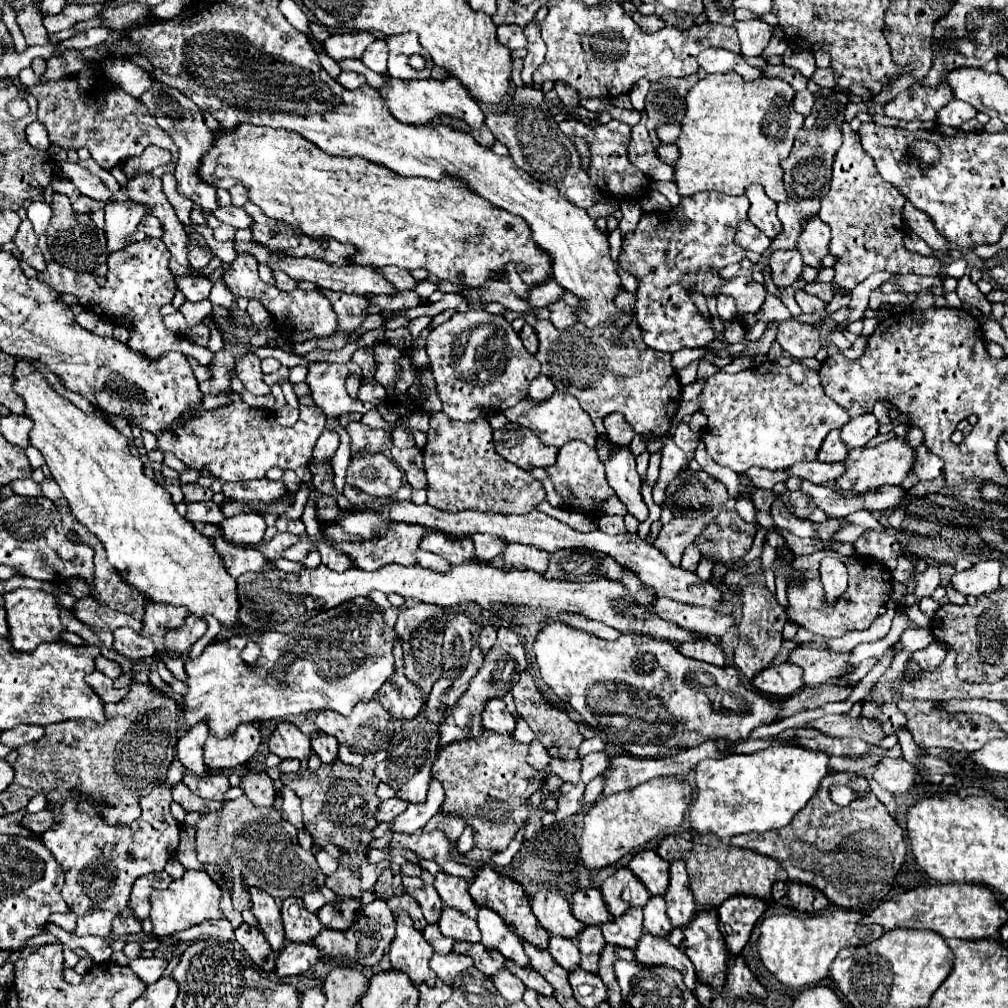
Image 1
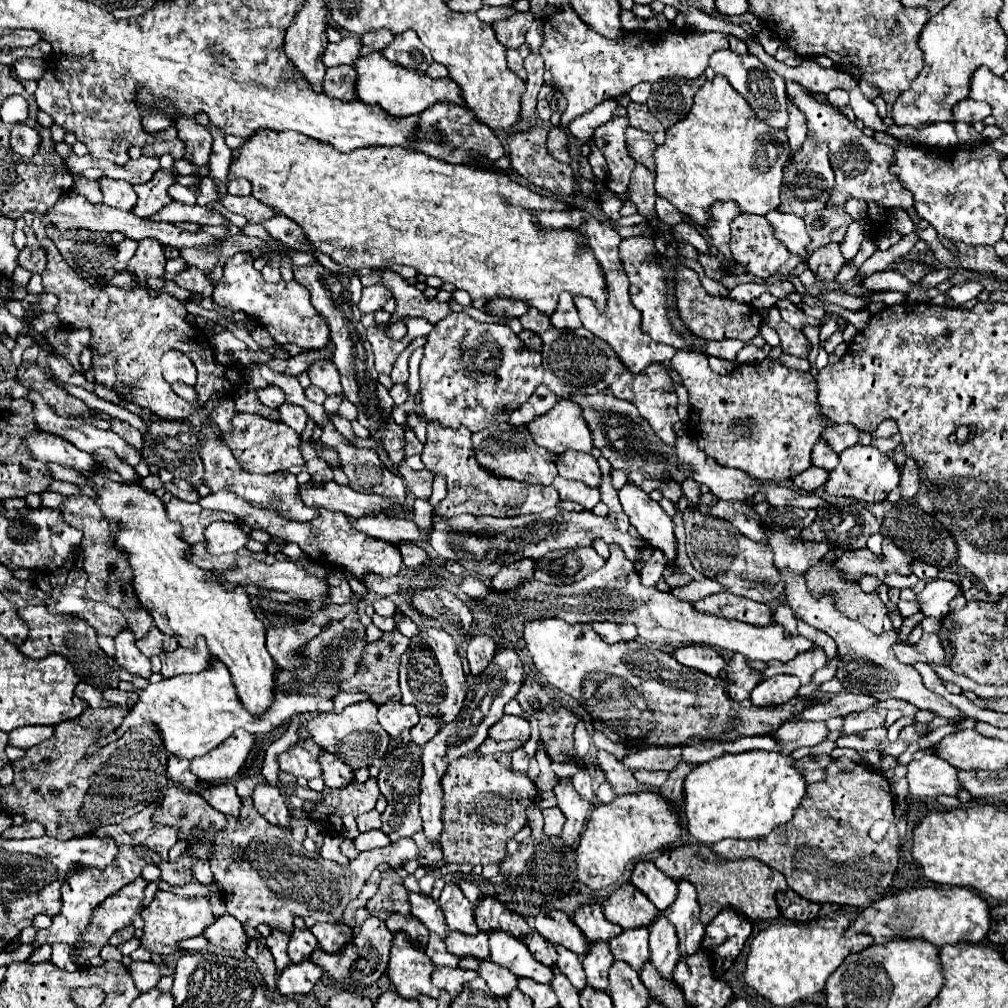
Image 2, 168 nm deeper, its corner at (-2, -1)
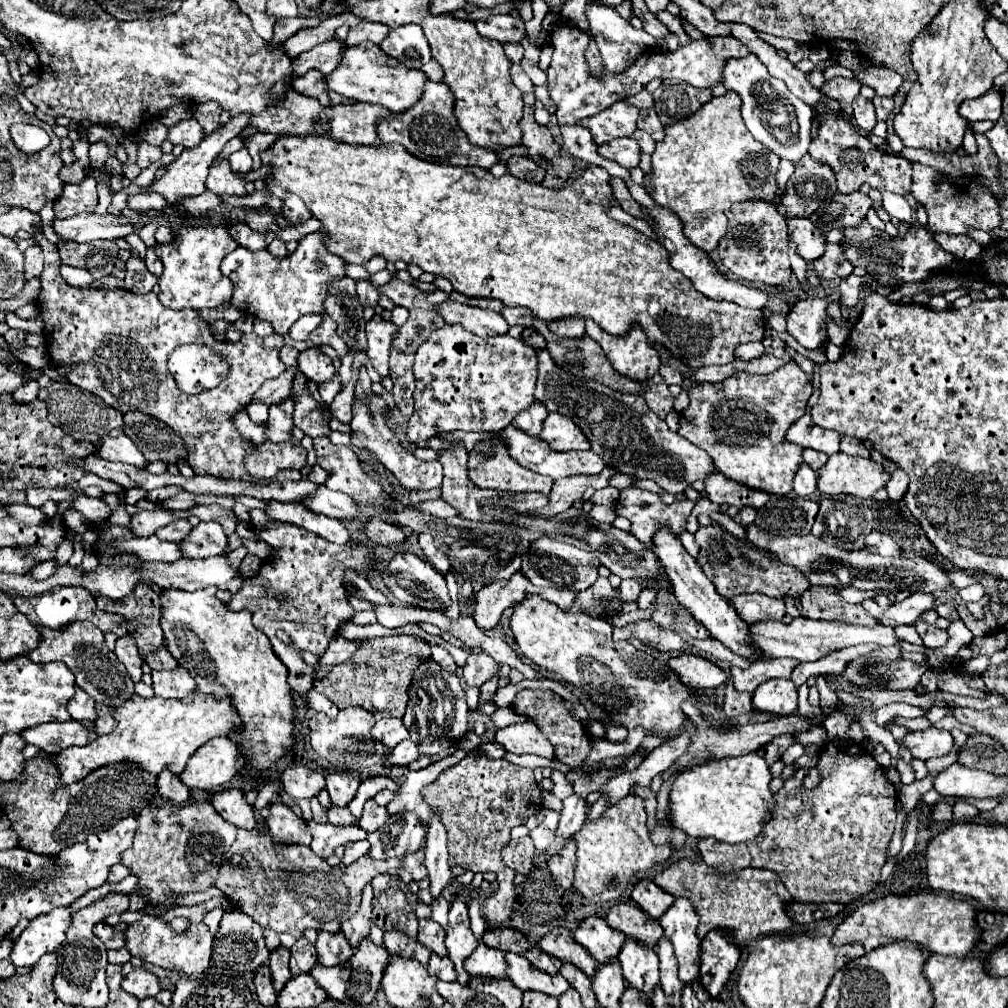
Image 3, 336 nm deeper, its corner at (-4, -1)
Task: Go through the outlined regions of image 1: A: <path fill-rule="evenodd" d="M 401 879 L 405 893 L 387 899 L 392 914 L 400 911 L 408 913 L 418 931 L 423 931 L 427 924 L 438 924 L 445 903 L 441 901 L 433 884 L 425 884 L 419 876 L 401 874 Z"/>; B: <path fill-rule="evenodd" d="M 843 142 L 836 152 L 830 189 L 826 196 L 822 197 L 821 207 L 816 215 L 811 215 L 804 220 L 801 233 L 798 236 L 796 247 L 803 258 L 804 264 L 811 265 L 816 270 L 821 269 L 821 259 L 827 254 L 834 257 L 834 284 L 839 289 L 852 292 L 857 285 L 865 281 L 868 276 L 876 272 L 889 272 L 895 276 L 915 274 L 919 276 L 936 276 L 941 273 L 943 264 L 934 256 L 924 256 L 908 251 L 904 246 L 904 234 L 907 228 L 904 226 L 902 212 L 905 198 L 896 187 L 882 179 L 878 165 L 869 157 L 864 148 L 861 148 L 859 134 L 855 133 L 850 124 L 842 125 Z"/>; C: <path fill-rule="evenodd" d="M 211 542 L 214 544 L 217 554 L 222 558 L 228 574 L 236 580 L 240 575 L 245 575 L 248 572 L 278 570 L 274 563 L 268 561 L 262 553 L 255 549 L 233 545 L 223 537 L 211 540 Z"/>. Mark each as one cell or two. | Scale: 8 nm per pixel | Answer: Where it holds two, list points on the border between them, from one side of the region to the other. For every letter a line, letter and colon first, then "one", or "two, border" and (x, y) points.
A: two, border (405, 892), (418, 903), (423, 919), (427, 923)
B: two, border (816, 214), (830, 227), (829, 253)
C: one

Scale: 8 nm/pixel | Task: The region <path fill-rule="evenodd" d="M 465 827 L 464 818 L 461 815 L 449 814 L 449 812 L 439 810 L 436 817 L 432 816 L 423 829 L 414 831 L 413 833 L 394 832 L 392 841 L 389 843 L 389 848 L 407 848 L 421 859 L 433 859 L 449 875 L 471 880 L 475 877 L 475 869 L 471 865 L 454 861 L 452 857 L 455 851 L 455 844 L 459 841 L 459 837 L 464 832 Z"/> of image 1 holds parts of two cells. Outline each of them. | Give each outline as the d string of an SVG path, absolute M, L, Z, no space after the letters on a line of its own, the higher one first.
M439 810L436 817L432 816L423 829L425 829L425 831L440 829L440 831L447 833L447 836L451 838L452 844L456 844L456 842L459 841L459 837L464 832L465 827L464 818L462 818L461 815L449 814L449 812Z
M420 829L413 833L394 832L389 848L407 848L421 859L433 859L449 875L471 880L475 877L475 869L471 865L454 861L455 844L440 829L425 831Z

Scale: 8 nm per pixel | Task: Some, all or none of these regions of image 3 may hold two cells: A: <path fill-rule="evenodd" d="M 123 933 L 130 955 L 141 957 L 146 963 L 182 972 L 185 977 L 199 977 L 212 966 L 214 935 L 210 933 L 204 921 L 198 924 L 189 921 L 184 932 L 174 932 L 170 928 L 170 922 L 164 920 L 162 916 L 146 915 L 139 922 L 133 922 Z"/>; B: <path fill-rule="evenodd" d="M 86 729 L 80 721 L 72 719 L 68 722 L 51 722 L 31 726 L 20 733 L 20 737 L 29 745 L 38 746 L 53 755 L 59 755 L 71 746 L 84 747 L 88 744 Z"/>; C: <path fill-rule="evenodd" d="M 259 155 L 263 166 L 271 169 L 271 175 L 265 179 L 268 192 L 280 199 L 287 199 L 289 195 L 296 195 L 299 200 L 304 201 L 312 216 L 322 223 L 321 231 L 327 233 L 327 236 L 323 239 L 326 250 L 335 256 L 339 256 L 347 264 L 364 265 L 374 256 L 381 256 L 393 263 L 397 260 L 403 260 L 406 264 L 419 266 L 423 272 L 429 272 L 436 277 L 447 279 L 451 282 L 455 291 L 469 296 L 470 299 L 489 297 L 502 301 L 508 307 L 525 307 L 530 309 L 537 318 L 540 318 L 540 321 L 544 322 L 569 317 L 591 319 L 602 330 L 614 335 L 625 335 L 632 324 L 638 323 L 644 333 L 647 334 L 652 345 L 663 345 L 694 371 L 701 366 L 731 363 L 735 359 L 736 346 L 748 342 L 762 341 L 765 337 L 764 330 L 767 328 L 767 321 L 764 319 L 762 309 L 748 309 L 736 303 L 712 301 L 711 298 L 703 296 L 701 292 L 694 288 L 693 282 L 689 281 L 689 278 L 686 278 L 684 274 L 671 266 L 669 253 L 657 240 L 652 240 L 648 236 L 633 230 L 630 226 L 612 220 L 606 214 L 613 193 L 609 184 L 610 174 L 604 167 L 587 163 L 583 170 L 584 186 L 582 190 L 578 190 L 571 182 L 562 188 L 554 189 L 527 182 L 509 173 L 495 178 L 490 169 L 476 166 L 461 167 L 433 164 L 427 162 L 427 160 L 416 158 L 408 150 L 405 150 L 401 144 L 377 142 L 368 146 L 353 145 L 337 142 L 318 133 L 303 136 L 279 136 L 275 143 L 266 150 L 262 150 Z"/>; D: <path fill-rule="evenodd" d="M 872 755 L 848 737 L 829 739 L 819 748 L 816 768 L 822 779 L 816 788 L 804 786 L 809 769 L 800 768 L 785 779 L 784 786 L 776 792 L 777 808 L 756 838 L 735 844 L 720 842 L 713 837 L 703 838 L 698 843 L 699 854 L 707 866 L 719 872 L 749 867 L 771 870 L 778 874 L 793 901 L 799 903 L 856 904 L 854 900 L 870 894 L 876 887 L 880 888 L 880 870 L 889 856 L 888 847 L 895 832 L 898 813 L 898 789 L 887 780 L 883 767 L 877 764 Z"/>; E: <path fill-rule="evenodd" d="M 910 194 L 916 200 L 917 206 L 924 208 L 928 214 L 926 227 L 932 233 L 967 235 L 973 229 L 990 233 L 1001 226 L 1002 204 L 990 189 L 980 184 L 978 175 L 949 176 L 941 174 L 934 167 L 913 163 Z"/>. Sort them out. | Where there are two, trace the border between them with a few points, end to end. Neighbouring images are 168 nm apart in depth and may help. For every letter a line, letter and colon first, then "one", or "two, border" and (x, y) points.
A: one
B: one
C: one
D: one
E: one

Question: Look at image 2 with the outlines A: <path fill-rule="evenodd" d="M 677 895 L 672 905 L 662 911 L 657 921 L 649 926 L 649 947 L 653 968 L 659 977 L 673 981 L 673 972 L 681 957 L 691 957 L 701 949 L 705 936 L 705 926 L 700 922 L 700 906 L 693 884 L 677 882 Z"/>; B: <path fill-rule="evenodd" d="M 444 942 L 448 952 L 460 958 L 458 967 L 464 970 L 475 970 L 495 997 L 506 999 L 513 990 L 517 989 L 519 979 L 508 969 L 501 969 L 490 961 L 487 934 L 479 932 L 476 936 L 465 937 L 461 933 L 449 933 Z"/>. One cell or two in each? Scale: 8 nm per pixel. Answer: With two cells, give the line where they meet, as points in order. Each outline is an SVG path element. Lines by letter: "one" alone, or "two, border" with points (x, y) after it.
A: two, border (661, 915), (673, 926), (676, 934), (677, 950), (681, 956)
B: two, border (460, 958), (470, 956), (476, 960), (489, 961)

